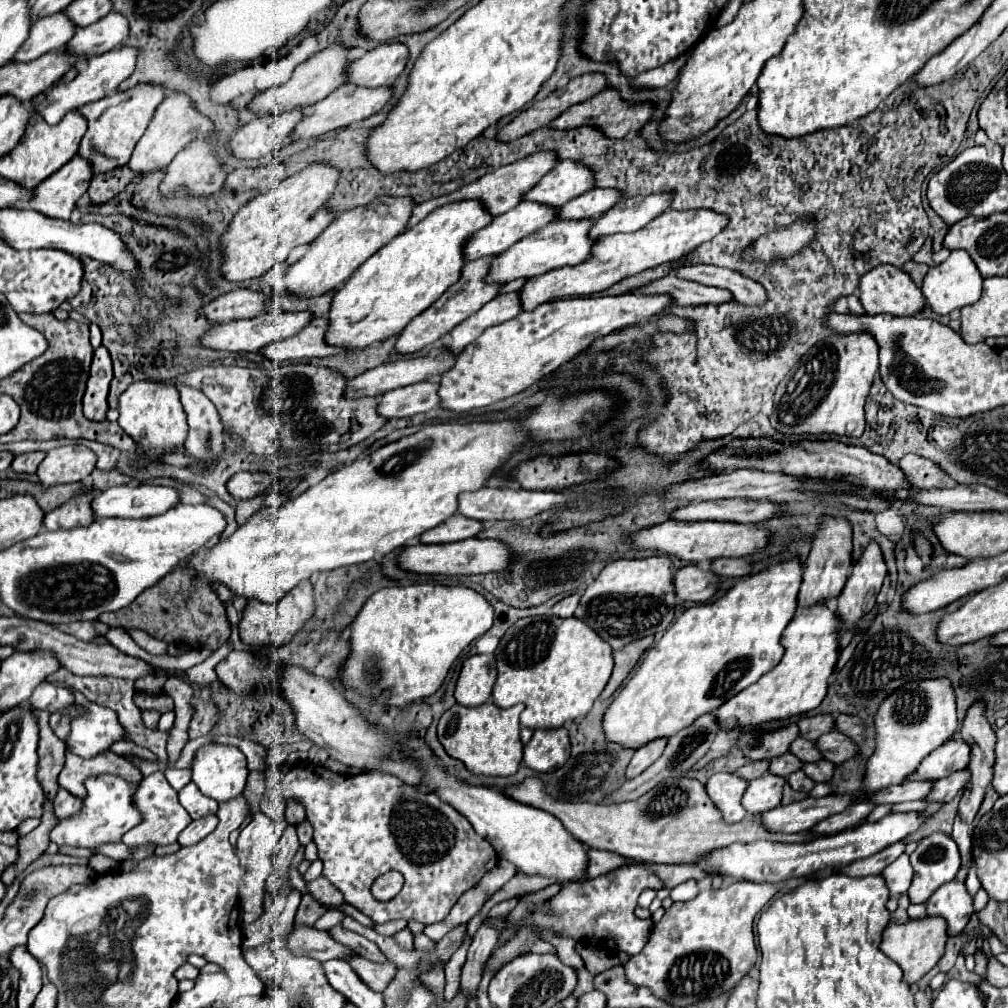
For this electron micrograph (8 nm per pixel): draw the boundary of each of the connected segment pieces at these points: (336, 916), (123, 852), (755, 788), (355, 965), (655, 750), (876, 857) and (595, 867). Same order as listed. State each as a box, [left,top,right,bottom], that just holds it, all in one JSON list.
[[313,908,345,931],[95,842,131,862],[743,774,785,814],[349,958,397,992],[627,738,667,778],[843,842,905,876],[587,848,643,876]]

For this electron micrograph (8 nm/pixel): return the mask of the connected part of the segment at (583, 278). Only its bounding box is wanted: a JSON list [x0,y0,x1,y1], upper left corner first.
[521,210,729,310]

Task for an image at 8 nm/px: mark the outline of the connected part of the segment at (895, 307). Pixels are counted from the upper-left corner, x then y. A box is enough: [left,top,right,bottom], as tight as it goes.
[857,264,925,316]

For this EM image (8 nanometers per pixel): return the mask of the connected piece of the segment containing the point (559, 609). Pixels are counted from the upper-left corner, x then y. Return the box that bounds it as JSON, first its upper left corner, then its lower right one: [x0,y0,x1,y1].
[551,594,579,618]

